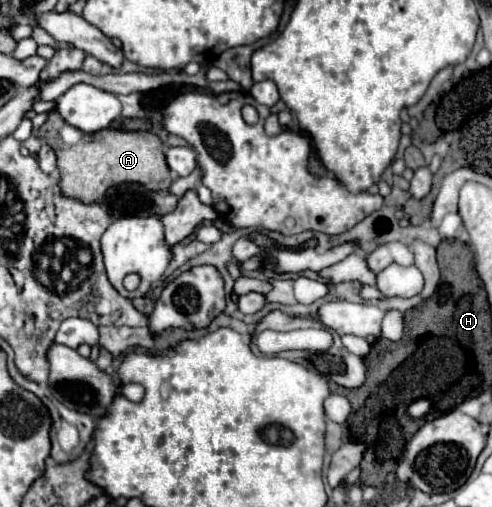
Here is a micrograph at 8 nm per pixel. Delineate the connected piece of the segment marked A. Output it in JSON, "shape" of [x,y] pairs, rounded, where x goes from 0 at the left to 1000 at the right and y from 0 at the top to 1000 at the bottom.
{"shape":[[[106,221],[98,237],[81,252],[81,272],[102,284],[118,308],[118,335],[122,335],[122,367],[126,383],[142,391],[159,391],[167,398],[191,398],[224,367],[248,359],[285,359],[305,375],[341,375],[350,363],[350,339],[337,327],[337,308],[329,300],[329,276],[313,260],[264,260],[240,252],[203,256],[191,272],[171,272],[150,288],[138,288],[122,272],[118,225]]]}

